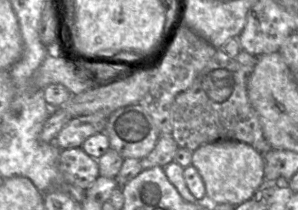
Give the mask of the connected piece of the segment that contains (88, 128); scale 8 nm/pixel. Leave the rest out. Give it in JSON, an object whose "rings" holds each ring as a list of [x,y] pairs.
{"rings":[[[96,114],[73,117],[59,132],[55,144],[61,150],[80,148],[90,136],[105,132],[107,119]]]}

